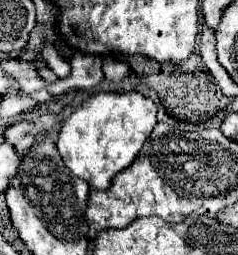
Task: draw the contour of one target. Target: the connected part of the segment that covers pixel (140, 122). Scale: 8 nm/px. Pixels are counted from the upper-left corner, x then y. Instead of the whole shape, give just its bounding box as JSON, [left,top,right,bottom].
[57,93,155,191]

